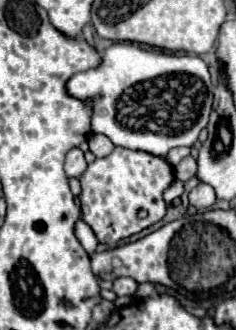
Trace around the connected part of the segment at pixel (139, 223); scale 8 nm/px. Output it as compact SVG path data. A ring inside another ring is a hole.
M116 147L108 157L102 157L90 163L80 177L80 183L82 183L80 219L90 225L90 229L94 231L100 243L114 245L120 239L140 233L142 229L154 225L164 217L166 203L162 199L162 193L164 189L170 187L170 183L174 183L174 169L162 157L156 157L144 151ZM140 207L148 211L146 219L136 217L136 211Z

